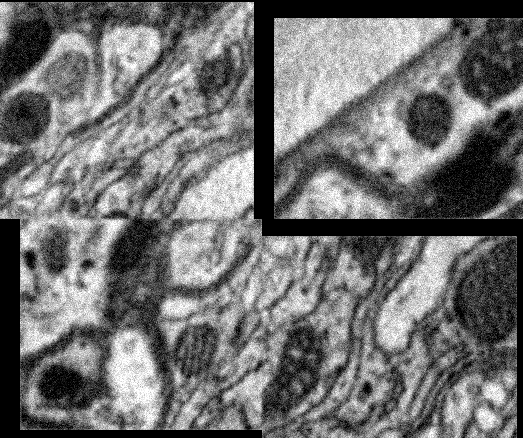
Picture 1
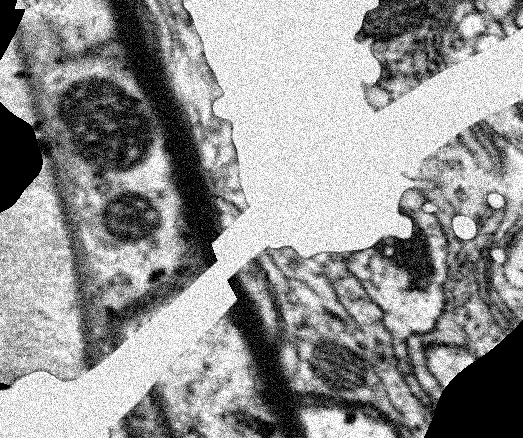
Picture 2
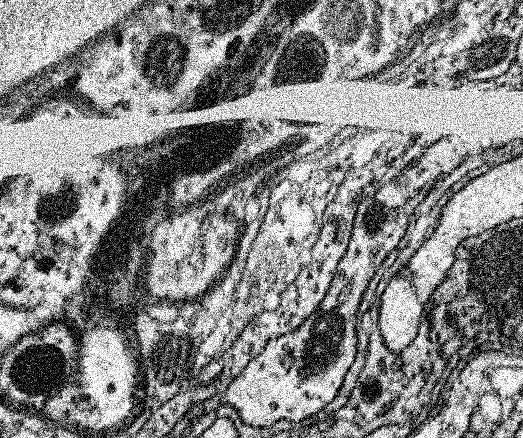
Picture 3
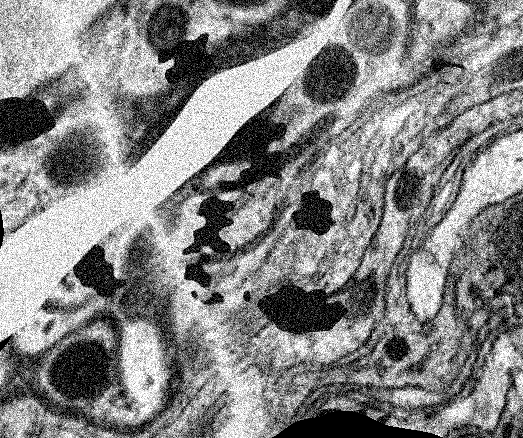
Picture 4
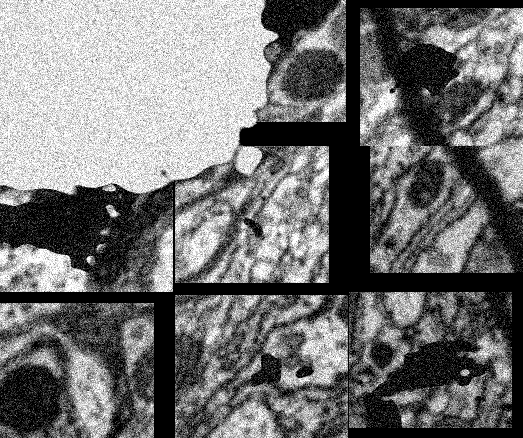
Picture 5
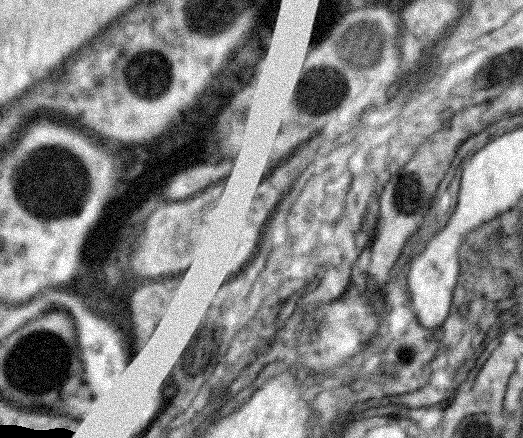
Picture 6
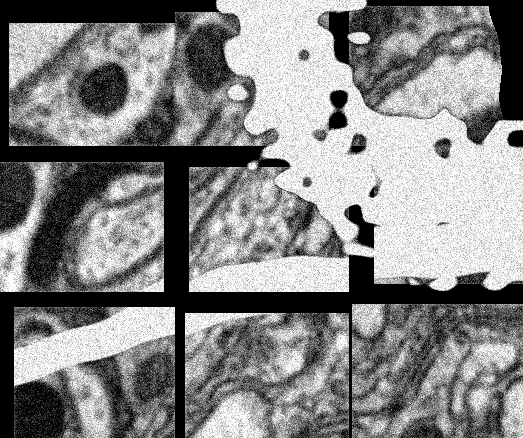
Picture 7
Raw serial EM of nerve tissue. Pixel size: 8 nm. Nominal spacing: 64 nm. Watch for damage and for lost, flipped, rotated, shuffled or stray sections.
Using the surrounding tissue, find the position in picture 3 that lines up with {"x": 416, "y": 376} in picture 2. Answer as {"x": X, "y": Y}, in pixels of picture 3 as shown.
{"x": 190, "y": 426}

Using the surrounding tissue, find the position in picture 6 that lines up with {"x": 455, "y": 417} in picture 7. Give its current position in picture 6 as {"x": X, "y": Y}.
{"x": 508, "y": 412}

